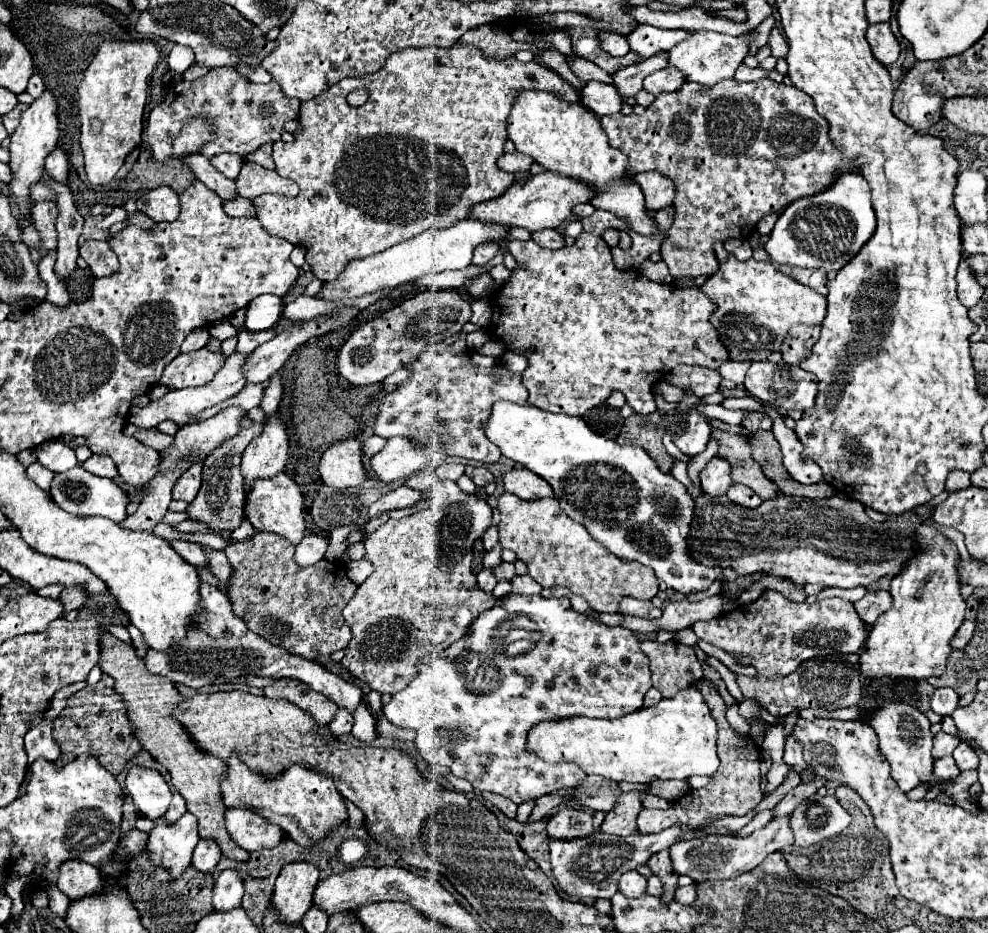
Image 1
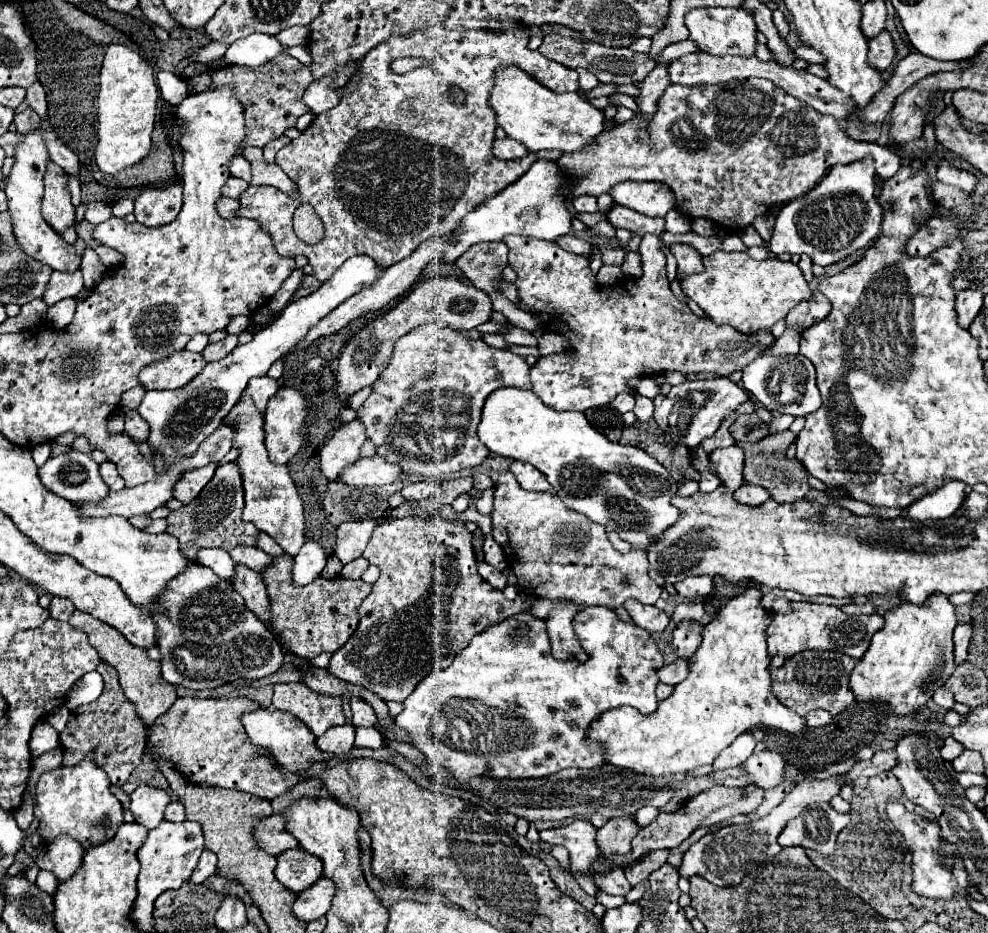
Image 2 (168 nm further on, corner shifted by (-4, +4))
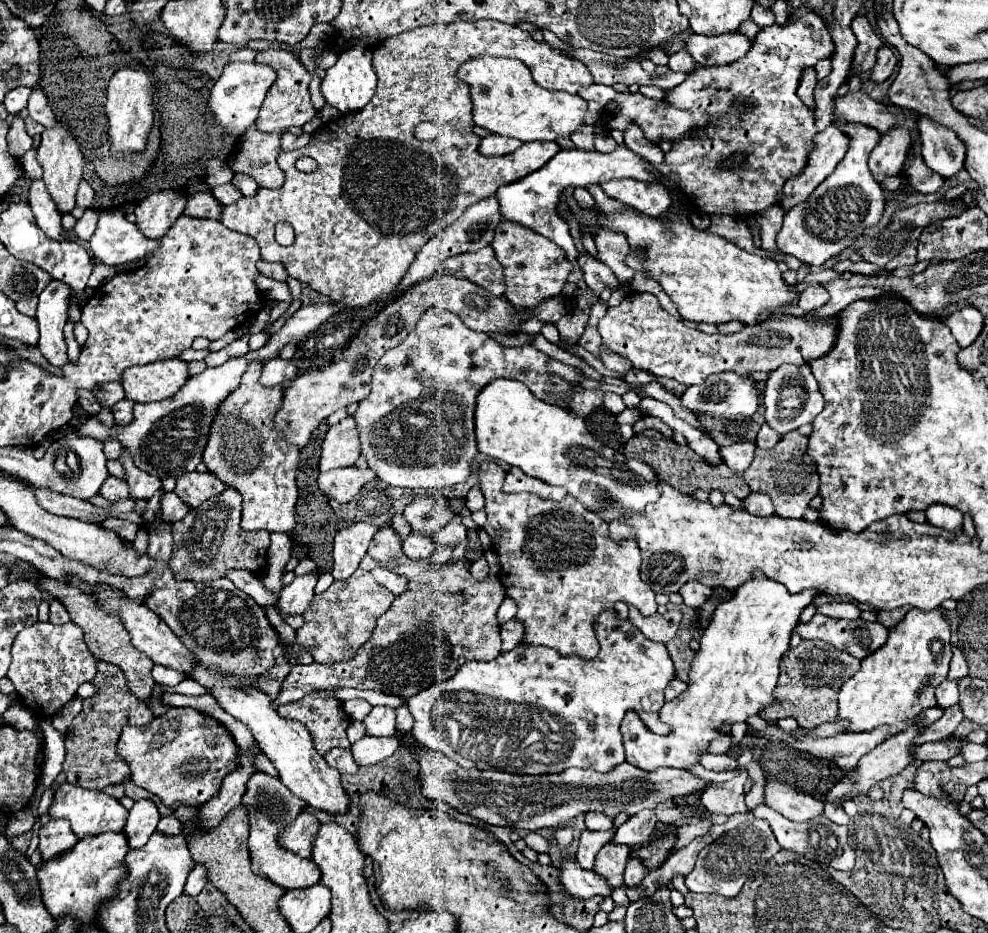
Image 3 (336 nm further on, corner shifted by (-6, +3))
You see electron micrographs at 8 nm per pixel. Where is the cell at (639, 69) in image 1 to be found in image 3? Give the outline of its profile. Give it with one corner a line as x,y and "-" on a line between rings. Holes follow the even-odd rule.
742,32
722,34
722,36
698,36
698,34
692,34
692,38
688,38
688,52
692,54
692,58
700,66
724,66
724,64
730,64
730,62
742,58
748,50
750,50
750,40

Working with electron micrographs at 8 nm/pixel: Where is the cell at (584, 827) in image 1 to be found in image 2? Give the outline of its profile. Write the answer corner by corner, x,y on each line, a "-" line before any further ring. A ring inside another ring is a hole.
576,819
564,827
540,831
540,839
550,845
562,845
570,851
572,875
576,877
580,887
594,897
596,887
594,881
590,881
590,867
600,855
596,845
596,827
586,819

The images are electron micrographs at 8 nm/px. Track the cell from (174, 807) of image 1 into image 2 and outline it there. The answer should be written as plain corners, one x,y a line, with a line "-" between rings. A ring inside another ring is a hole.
174,799
174,801
166,807
164,819
168,819
168,821
186,821
186,811
182,809
182,801

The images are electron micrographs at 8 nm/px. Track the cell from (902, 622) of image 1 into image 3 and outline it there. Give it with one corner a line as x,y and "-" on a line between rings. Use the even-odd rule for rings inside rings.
912,608
906,618
896,624
890,630
888,642
862,660
862,668
844,682
840,694
838,694
838,716
836,720
848,720
846,732
870,732
880,726
888,726
888,736
896,736
910,728
918,716
926,710
936,706
934,690
938,684
946,680
948,666
952,660
952,644
950,644
950,624
942,616
940,608
924,612
918,608

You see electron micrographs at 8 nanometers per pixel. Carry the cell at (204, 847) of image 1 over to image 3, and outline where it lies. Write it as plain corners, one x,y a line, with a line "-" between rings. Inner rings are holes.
194,866
194,870
190,872
190,876
188,876
188,880
186,880
186,888
184,888
184,894
188,894
188,896
198,896
200,892
202,892
202,888
206,886
206,882
208,882
208,878
206,878
206,868
204,866

